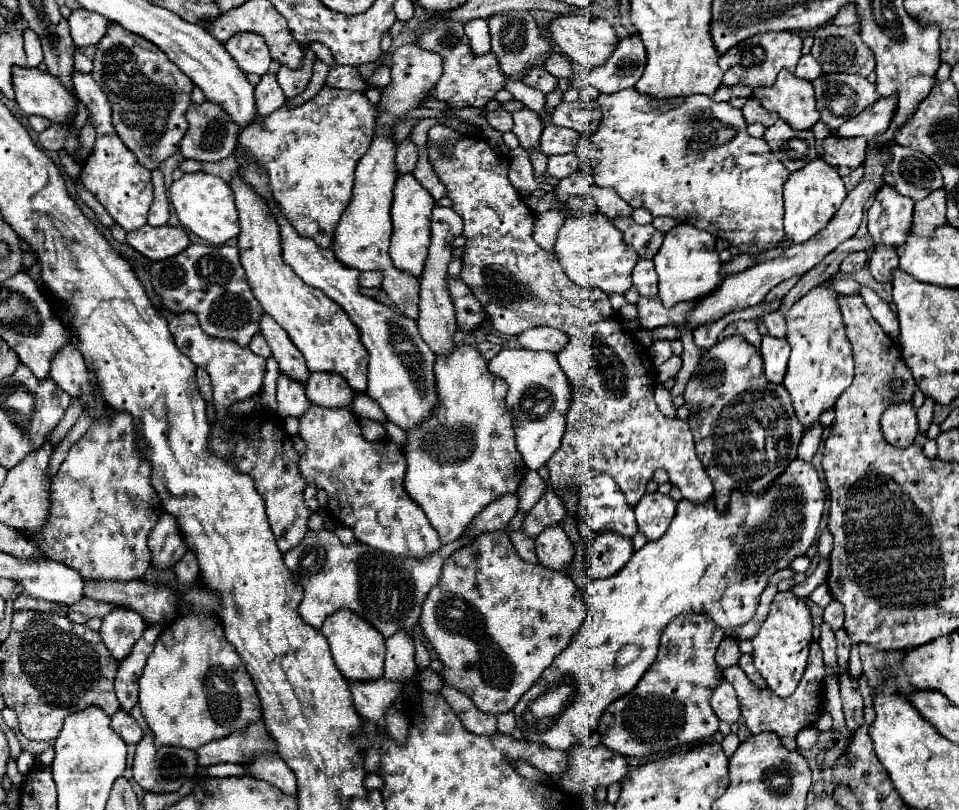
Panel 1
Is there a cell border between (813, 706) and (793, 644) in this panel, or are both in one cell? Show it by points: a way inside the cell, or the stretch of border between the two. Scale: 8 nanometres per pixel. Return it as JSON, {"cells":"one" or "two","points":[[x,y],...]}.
{"cells":"two","points":[[766,687],[770,688],[777,696],[783,698],[792,696],[807,669],[810,645],[814,641]]}

